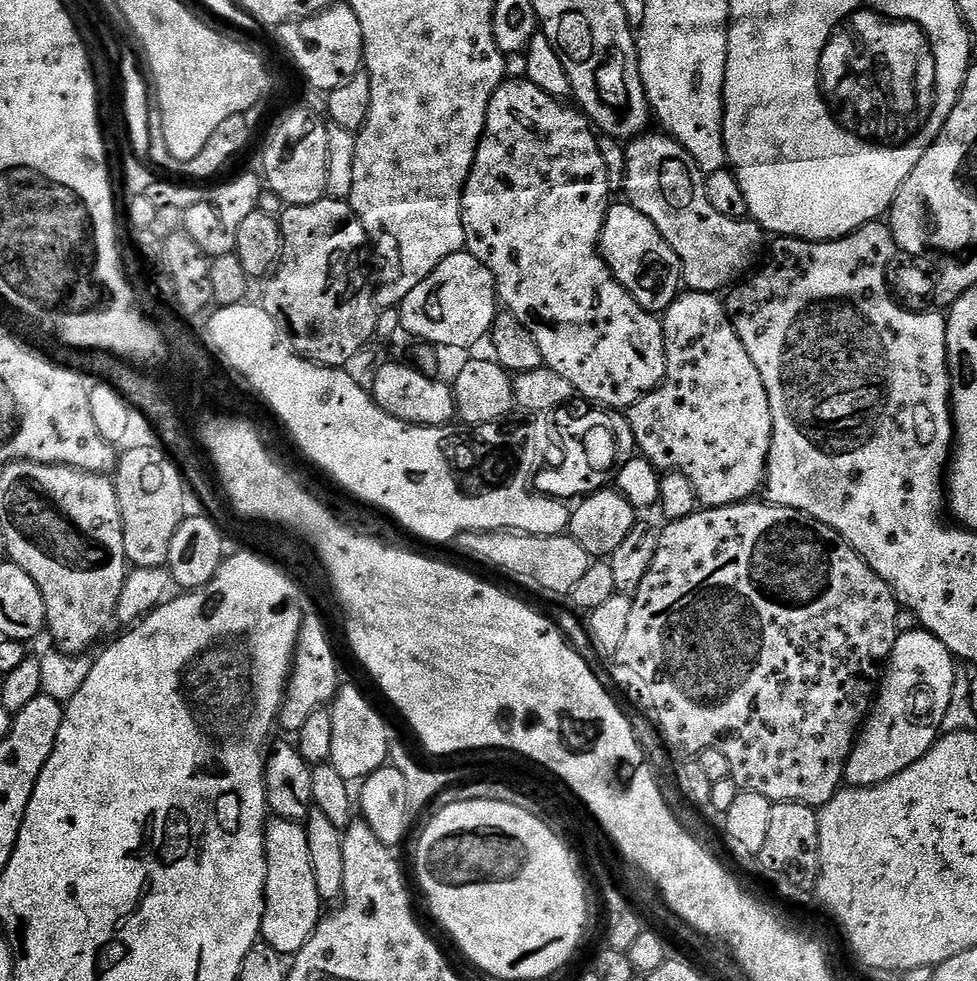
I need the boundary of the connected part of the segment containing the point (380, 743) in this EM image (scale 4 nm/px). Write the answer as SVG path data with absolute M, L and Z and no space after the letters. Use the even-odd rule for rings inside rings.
M341 685L333 696L328 713L331 718L328 763L344 781L349 784L361 781L389 761L388 752L391 741L386 724L356 687Z

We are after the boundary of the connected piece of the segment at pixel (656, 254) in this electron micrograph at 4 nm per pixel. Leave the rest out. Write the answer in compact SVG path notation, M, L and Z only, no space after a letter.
M613 203L604 213L604 229L600 232L598 252L605 268L644 311L663 313L676 299L678 276L674 271L674 257L658 234L654 222L650 222L650 218L646 218L646 214L639 212L634 205Z

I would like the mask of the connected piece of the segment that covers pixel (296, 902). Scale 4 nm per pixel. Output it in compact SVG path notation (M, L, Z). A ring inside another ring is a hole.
M272 818L264 826L264 912L260 915L260 934L280 955L291 958L302 948L315 930L322 915L322 901L310 866L309 846L303 823Z

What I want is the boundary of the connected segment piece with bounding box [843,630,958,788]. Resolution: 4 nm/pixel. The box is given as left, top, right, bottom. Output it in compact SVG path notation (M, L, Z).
M923 630L916 632L901 631L897 635L892 653L886 661L886 667L878 681L874 692L874 699L868 715L865 716L863 725L852 745L852 753L844 767L843 783L850 788L869 788L875 784L886 782L894 778L902 770L914 766L918 758L922 758L936 745L941 735L940 727L944 724L944 715L952 704L952 691L956 688L957 661L950 650L942 646L934 634Z

